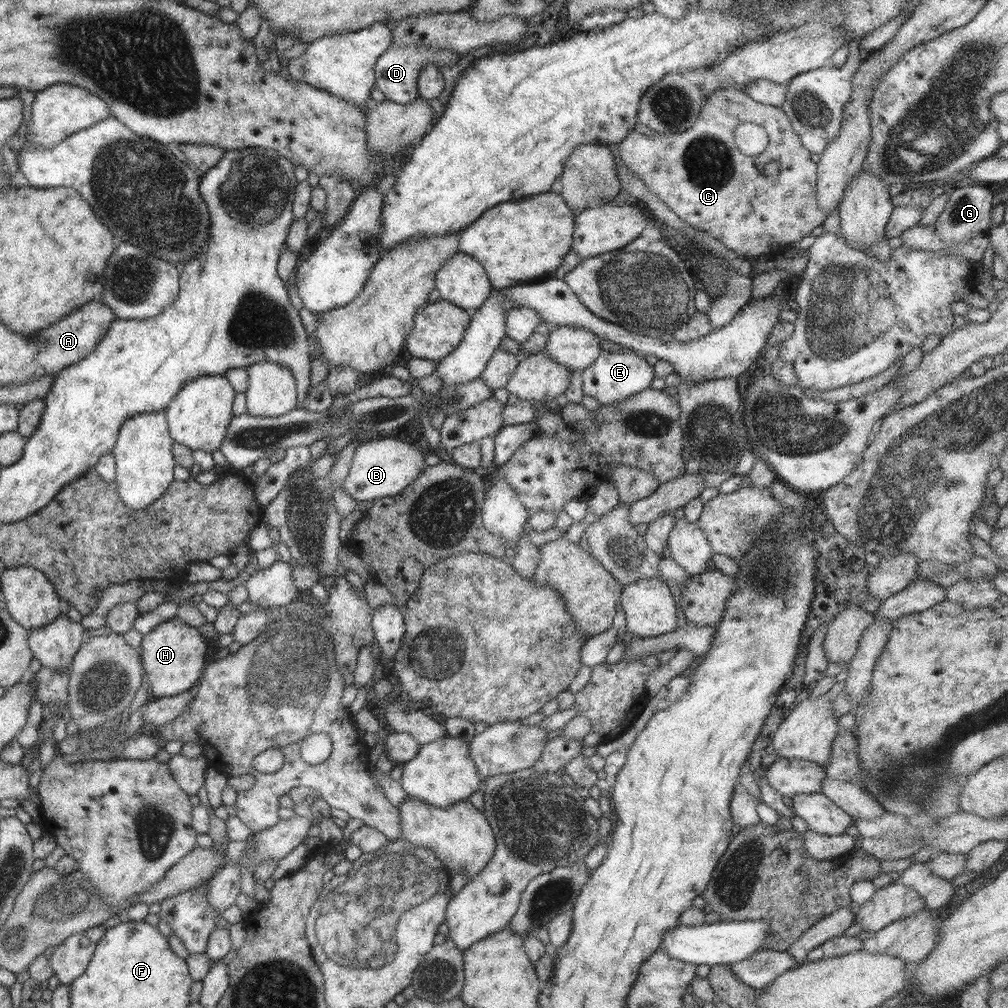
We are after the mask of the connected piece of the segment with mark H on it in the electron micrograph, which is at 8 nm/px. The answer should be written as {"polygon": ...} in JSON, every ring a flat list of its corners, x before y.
{"polygon":[[172,618,153,628,143,636,140,646,146,680,149,681,151,698,176,696,184,691,194,690,208,665,208,642,199,628]]}

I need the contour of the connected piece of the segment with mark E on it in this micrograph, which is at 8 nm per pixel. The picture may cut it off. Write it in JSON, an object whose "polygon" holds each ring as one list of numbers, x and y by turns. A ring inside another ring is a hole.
{"polygon":[[602,351,600,357,582,372,582,391,598,401,602,407,620,403,650,388,654,376,654,368,646,362,644,356,632,351]]}

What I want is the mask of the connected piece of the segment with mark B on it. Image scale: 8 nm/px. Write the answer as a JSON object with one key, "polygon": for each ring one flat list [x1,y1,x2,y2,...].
{"polygon":[[398,437,372,438,356,449,343,488,357,502,396,496,420,477,426,468,424,458,426,458,427,453,431,452,433,452,431,449,425,450,420,447,419,443,404,442]]}

